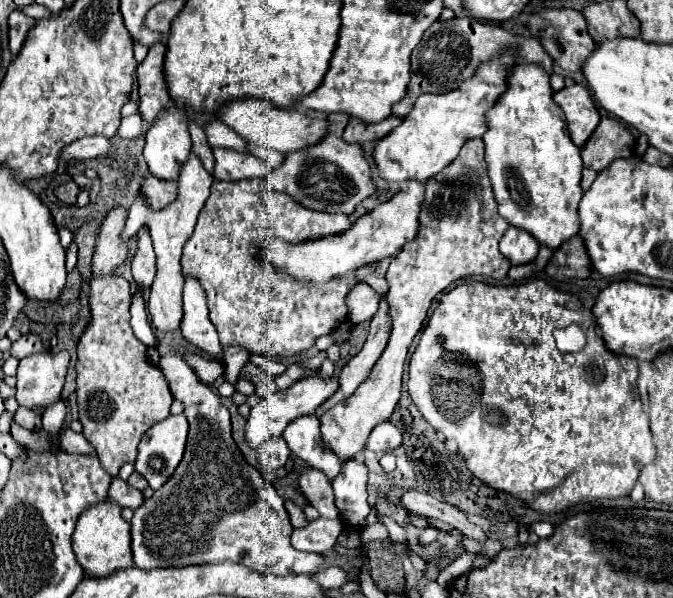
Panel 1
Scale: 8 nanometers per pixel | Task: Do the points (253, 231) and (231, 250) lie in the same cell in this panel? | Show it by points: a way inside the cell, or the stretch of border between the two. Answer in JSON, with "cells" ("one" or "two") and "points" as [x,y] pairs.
{"cells":"one","points":[[240,253]]}

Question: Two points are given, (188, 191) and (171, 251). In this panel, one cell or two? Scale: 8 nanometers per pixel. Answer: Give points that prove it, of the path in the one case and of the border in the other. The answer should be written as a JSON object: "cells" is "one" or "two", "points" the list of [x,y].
{"cells":"one","points":[[177,240]]}

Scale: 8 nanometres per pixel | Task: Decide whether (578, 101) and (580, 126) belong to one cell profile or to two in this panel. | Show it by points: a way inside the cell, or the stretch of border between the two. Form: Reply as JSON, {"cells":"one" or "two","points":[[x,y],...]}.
{"cells":"one","points":[[575,113]]}

